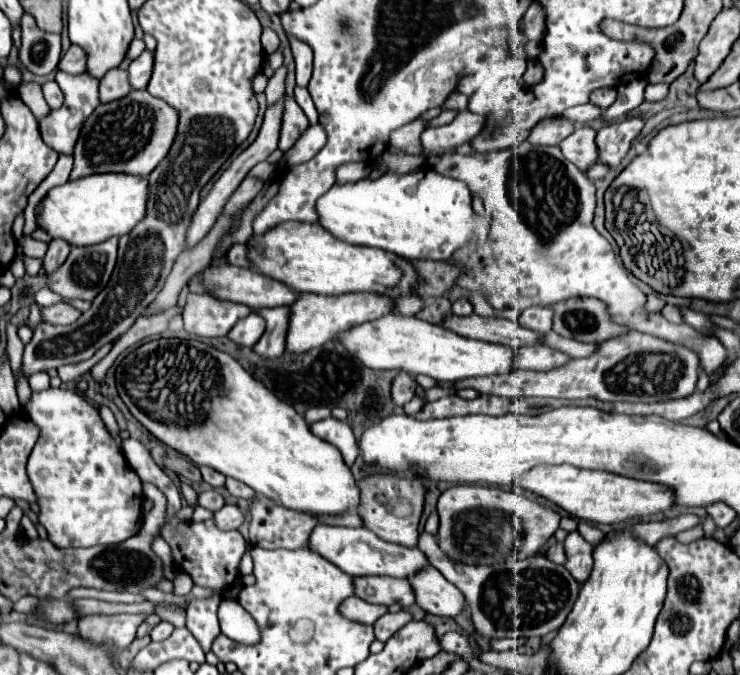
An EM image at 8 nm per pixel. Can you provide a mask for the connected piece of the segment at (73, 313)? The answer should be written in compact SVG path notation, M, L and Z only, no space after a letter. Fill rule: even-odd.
M58 302L48 308L42 308L42 318L52 324L72 324L80 318L82 312L78 312L72 304L68 302Z

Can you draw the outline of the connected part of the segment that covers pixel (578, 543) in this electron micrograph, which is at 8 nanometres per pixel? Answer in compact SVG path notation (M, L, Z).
M574 530L574 532L570 532L566 536L564 546L566 546L566 556L568 556L568 562L564 566L582 584L590 576L590 572L592 572L592 564L594 564L592 552L594 552L594 546L586 544L578 530Z

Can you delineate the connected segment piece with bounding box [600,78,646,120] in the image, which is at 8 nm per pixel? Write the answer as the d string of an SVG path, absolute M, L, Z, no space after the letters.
M630 80L628 84L622 84L616 88L618 96L614 100L612 106L608 106L606 110L602 110L600 120L618 120L624 118L628 112L632 112L634 108L638 108L644 102L644 88L646 88L646 80Z

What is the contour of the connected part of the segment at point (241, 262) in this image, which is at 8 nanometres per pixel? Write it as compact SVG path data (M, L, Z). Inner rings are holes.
M234 242L232 246L230 246L230 250L228 250L228 260L230 260L230 264L236 264L236 266L244 266L244 268L254 268L252 266L252 262L250 262L250 258L248 258L248 246L244 246L244 244L238 244L238 242Z

